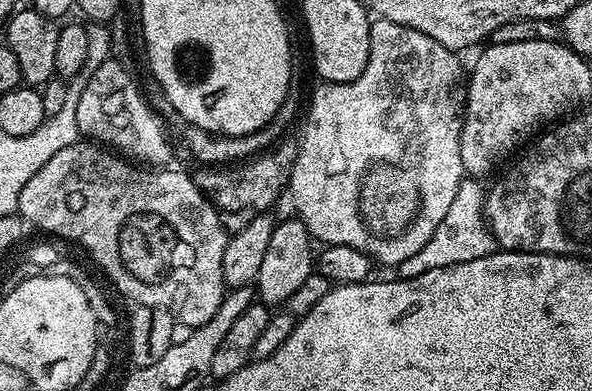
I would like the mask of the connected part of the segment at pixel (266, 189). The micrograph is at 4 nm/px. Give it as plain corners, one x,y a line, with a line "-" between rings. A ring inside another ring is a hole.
287,137
274,149
250,161
221,167
200,166
199,172
194,172
193,178
197,189
202,191
220,212
252,210
251,212
263,213
278,201
282,191
284,194
298,152
298,142
294,138
291,140

